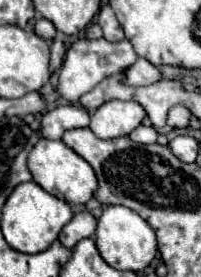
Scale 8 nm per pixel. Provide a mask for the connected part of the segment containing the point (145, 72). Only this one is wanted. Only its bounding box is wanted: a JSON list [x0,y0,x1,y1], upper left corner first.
[127,58,163,86]

